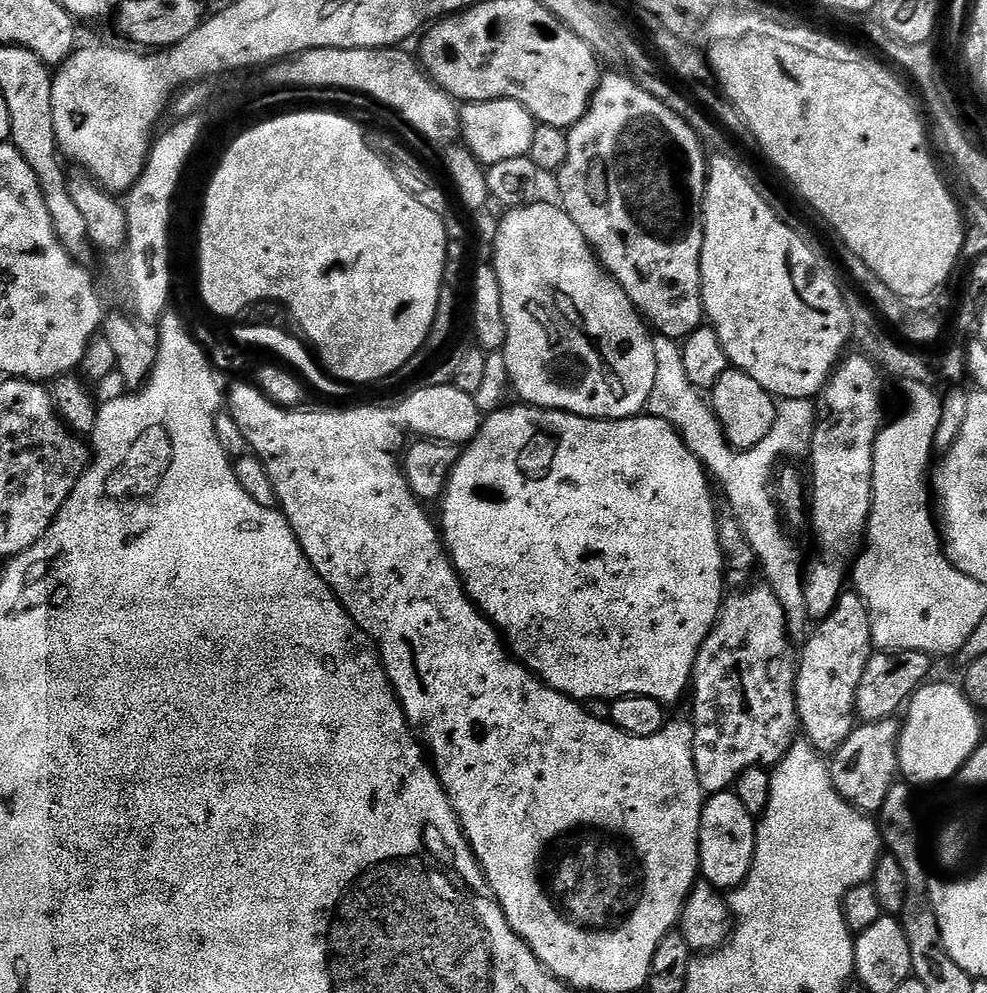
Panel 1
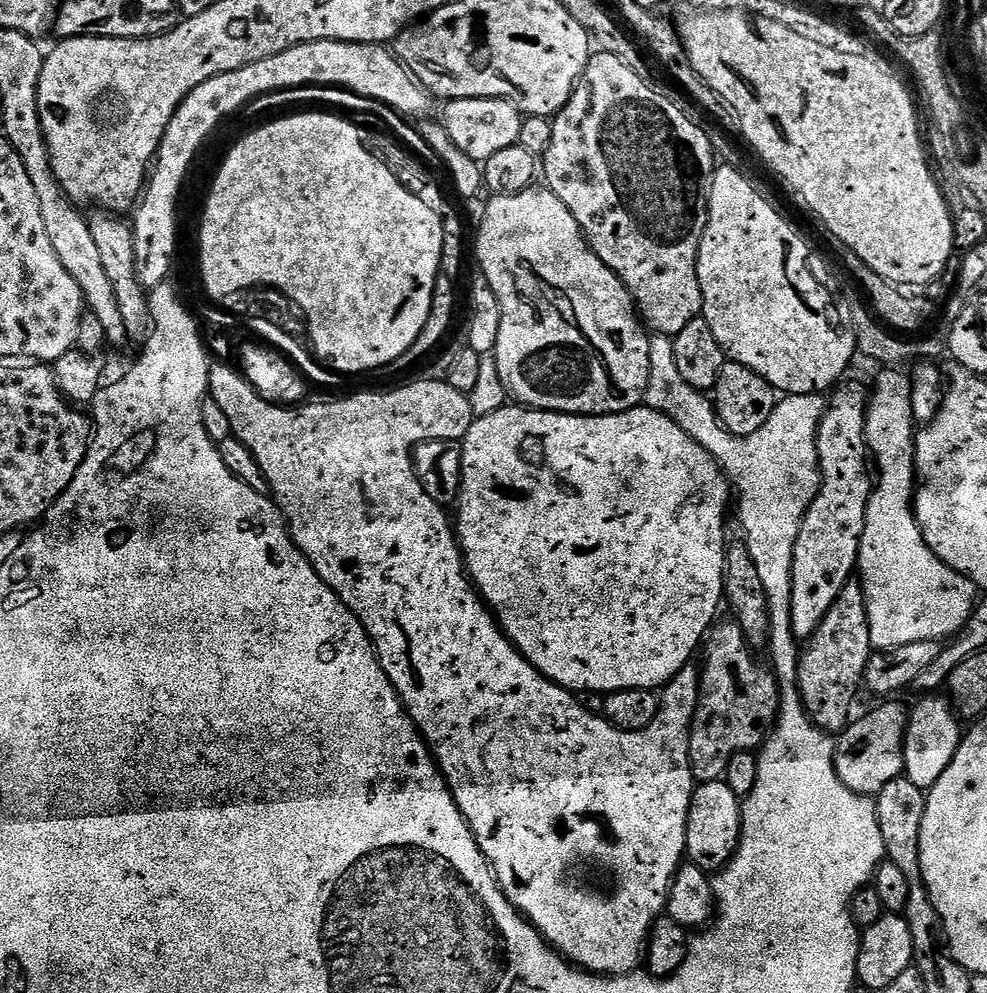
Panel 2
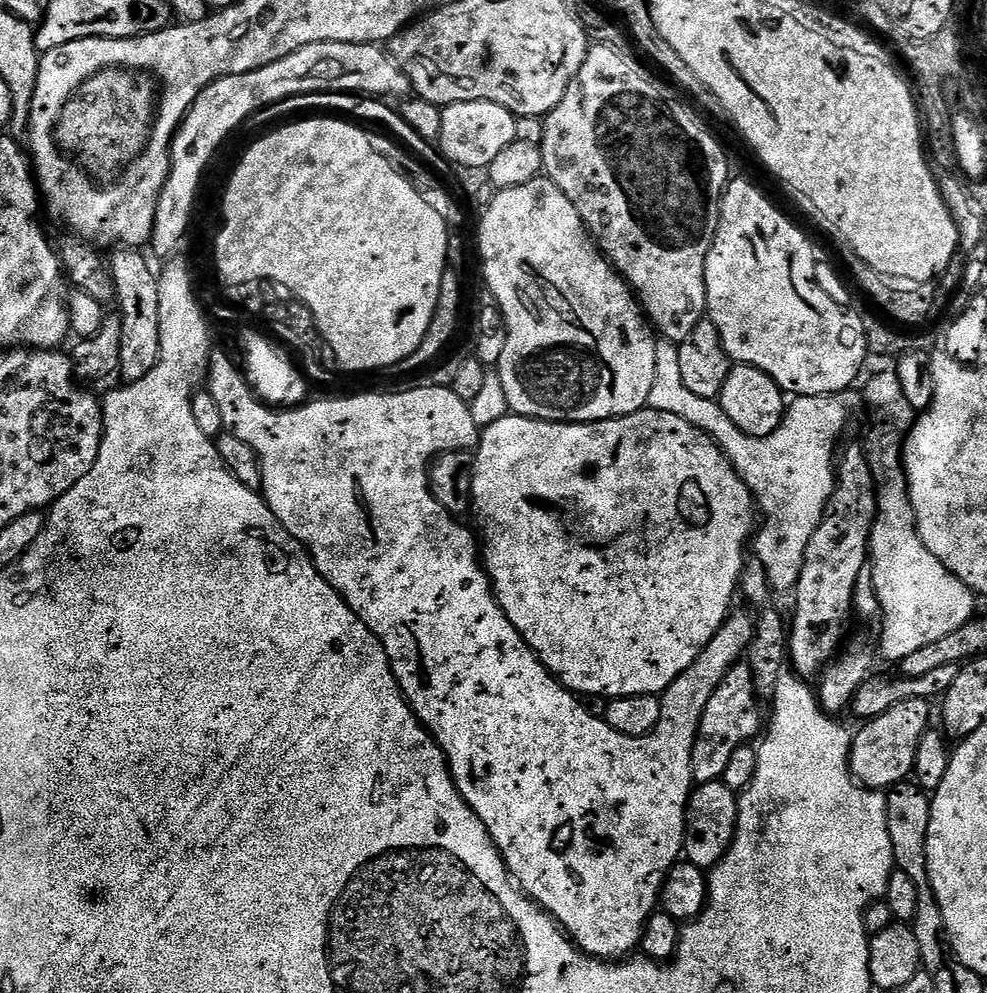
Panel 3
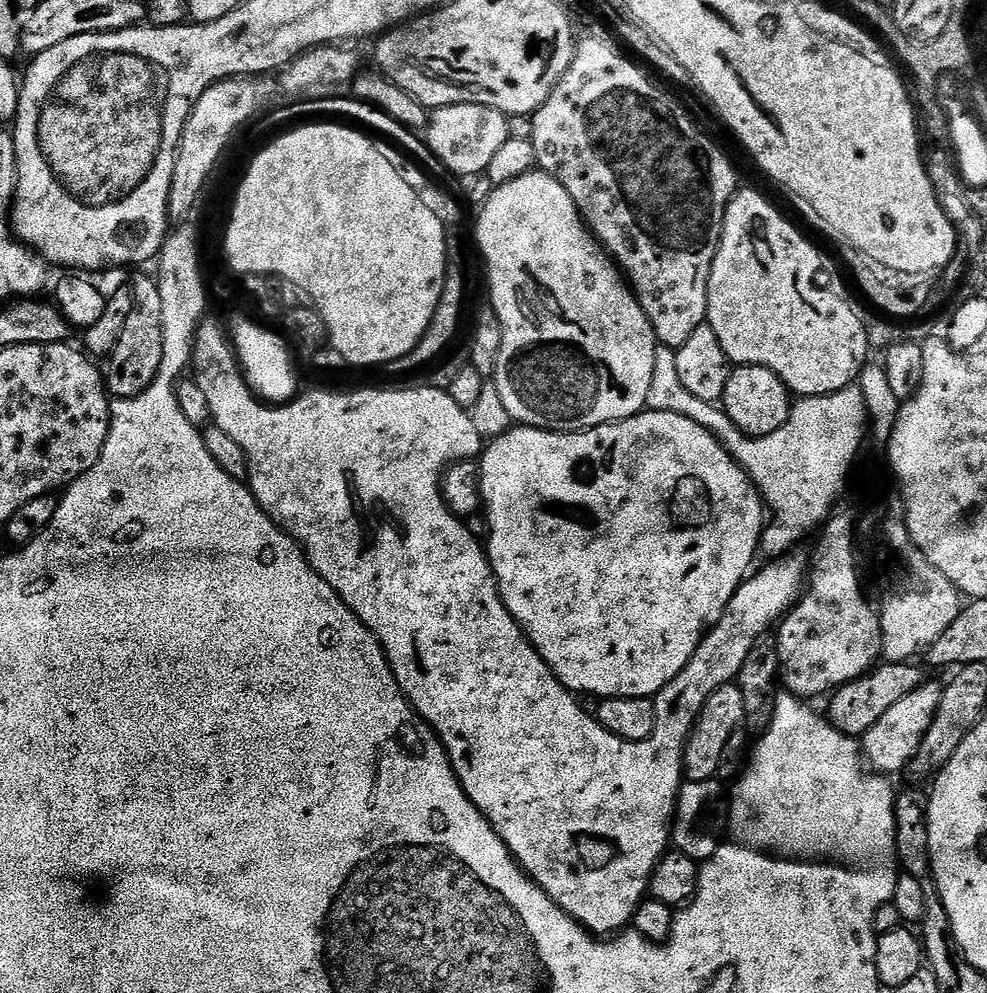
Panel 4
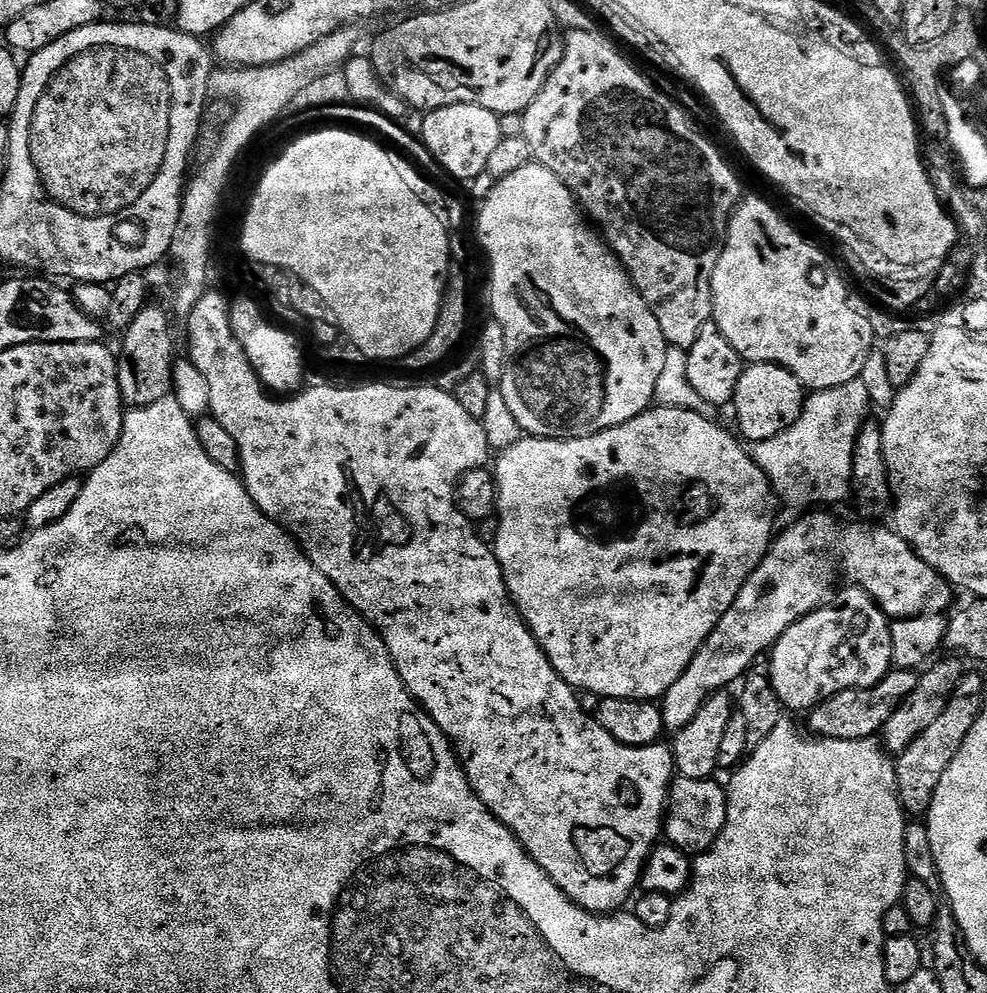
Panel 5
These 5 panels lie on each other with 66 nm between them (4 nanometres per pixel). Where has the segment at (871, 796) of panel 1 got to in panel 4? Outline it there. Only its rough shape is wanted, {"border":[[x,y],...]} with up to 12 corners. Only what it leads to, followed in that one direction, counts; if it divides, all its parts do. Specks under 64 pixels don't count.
{"border":[[926,682],[890,706],[862,738],[877,773],[905,771],[941,691]]}

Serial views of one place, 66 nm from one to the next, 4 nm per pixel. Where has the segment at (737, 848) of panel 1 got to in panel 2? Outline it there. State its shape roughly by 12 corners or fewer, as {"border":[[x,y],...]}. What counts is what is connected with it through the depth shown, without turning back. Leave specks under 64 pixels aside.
{"border":[[700,784],[688,815],[687,859],[726,867],[744,830],[741,797]]}

